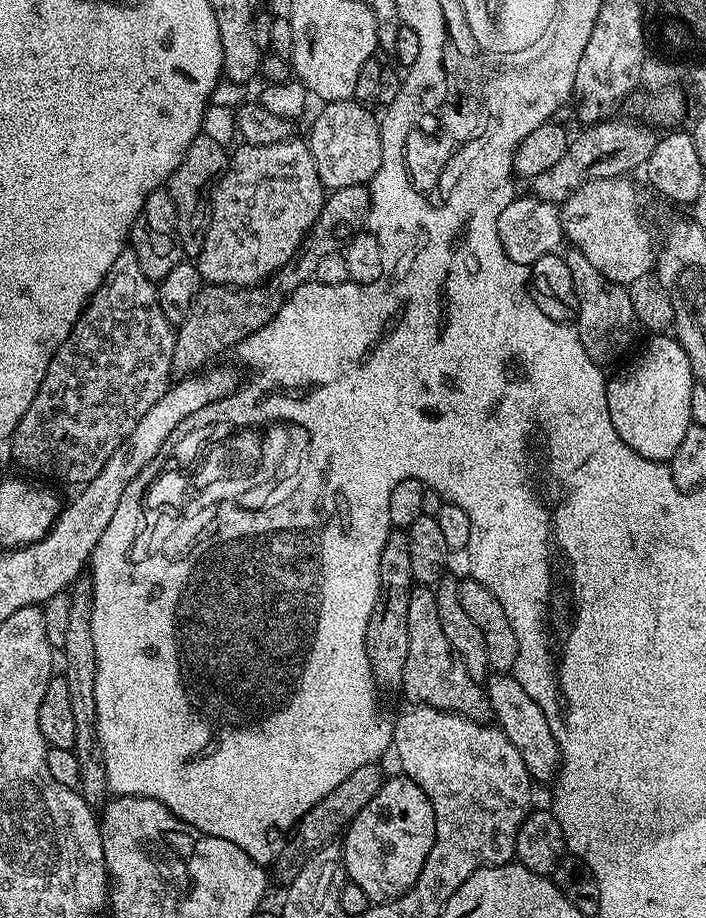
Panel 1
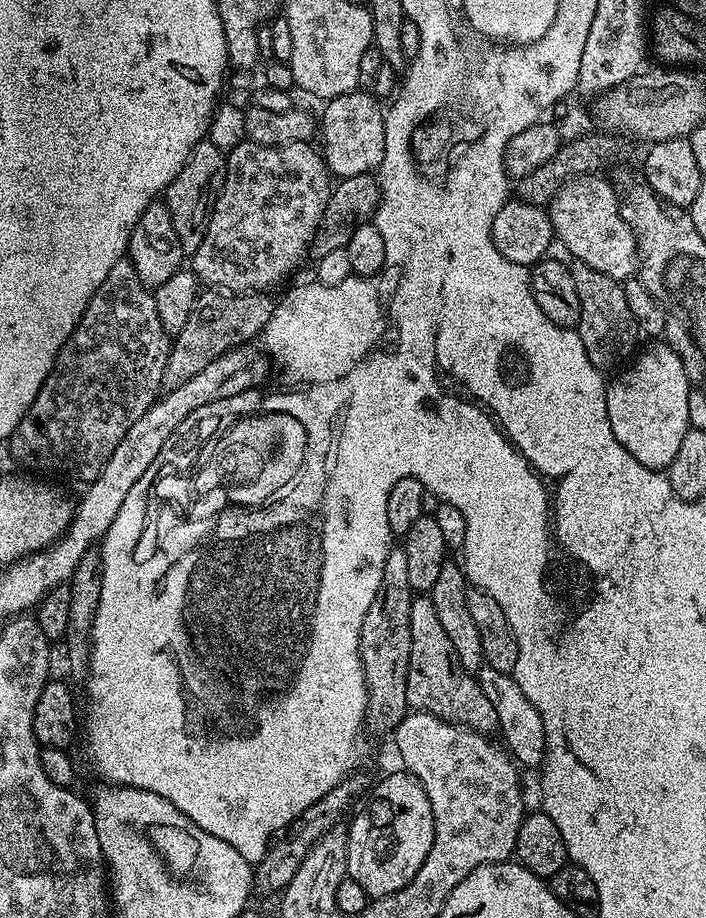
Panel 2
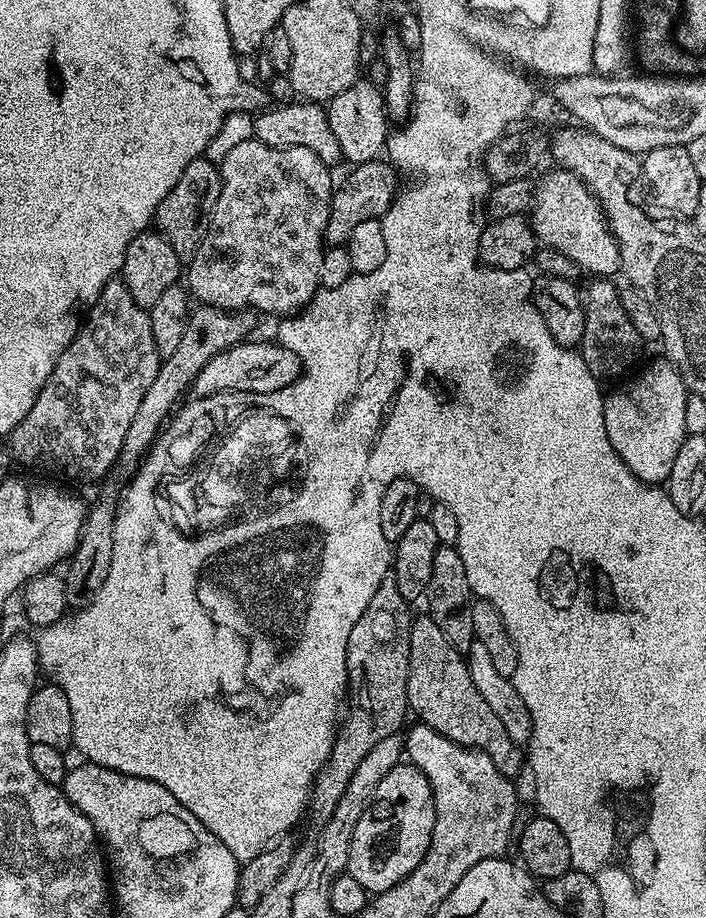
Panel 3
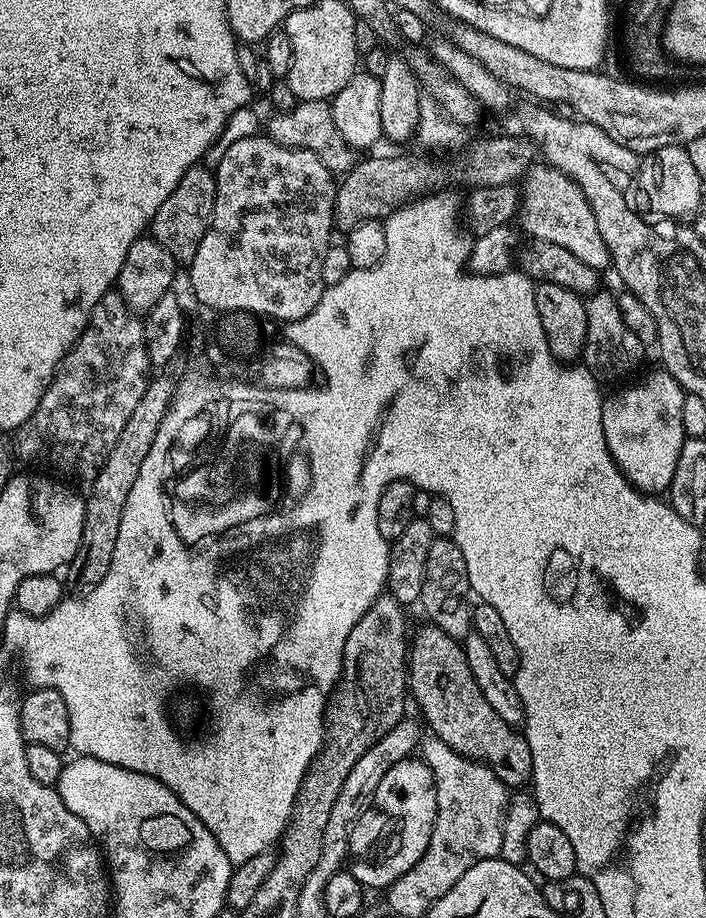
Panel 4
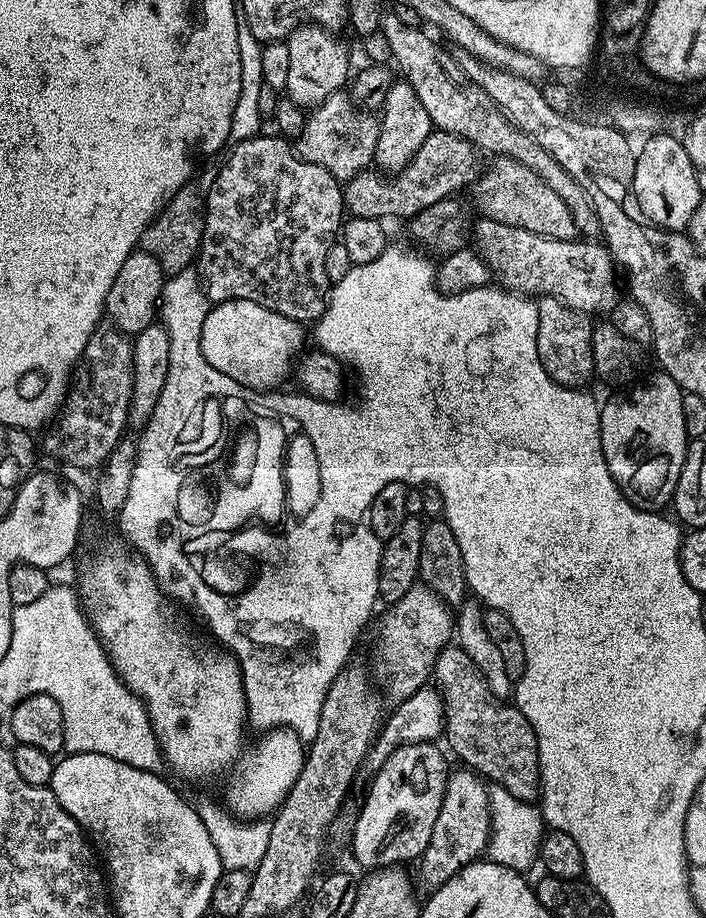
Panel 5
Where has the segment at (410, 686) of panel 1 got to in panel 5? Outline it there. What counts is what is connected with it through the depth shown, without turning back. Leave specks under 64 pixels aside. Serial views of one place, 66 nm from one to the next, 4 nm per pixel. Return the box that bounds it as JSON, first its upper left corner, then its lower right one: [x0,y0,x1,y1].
[431,646,540,801]

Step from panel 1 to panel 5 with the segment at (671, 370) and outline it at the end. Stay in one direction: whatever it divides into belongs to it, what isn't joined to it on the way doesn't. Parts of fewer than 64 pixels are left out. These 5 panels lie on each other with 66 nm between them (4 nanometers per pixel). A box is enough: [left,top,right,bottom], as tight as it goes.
[600,370,690,510]

